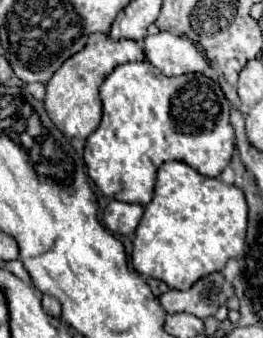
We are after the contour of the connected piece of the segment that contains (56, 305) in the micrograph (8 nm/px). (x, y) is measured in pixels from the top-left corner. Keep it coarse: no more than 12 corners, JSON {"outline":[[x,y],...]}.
{"outline":[[42,296],[42,308],[60,318],[60,302],[54,296]]}

